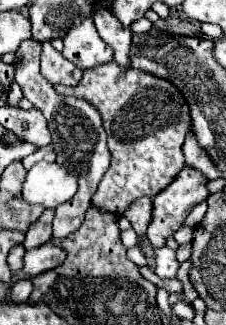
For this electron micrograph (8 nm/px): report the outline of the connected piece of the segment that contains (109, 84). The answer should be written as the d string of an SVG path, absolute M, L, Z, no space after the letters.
M109 61L85 69L83 79L75 87L55 85L55 89L63 95L89 101L103 117L111 165L91 199L91 207L123 215L133 201L161 193L183 169L181 147L191 133L191 115L183 93L171 81L133 67L123 69L115 61Z

